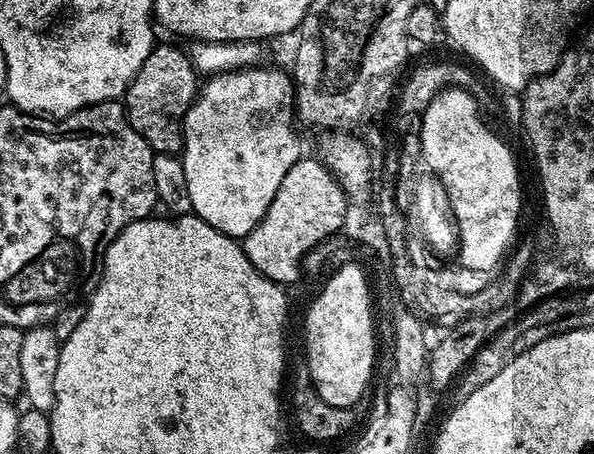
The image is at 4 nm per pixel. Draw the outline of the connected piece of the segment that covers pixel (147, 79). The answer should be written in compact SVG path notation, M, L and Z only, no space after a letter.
M156 44L151 54L141 63L141 71L131 80L125 94L127 122L149 143L152 153L183 152L183 120L197 96L197 70L191 58L175 45Z

